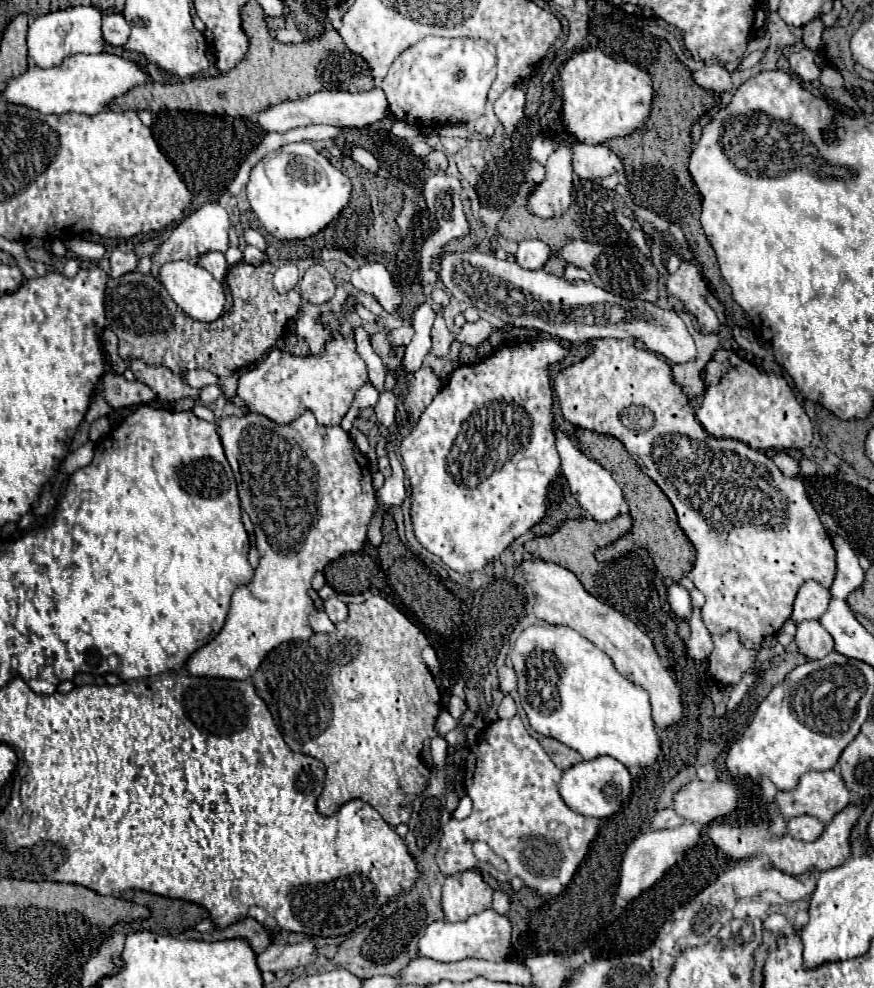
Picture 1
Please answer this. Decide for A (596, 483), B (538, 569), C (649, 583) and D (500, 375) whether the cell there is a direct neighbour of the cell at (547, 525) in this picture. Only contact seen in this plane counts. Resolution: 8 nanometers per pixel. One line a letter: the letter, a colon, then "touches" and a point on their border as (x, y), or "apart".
A: touches (570, 490)
B: apart
C: touches (559, 527)
D: touches (547, 502)

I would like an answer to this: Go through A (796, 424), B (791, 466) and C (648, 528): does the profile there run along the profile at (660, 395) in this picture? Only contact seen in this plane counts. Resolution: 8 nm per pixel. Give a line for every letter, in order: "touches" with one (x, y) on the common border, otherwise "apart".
A: touches (726, 437)
B: touches (781, 469)
C: touches (654, 483)

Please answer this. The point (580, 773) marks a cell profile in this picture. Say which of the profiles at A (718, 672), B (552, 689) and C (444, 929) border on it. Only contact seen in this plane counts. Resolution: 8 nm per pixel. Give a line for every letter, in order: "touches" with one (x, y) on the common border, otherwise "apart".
A: apart
B: touches (605, 755)
C: apart

